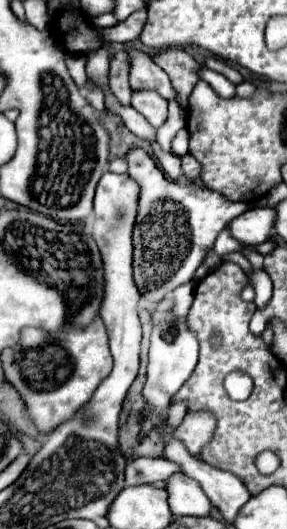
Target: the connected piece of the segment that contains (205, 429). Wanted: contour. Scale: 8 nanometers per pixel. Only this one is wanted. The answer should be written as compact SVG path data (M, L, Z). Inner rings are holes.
M210 410L188 412L176 430L176 438L186 444L192 456L198 456L200 450L212 440L214 430L216 430L216 416Z

